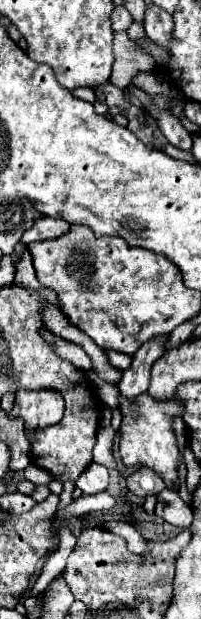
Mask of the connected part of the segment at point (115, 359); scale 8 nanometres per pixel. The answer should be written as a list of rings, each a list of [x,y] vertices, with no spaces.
[[[107,350],[105,354],[107,354],[109,362],[119,370],[125,370],[125,366],[129,366],[129,362],[131,362],[129,354],[121,354],[121,352],[115,352],[115,350]]]

